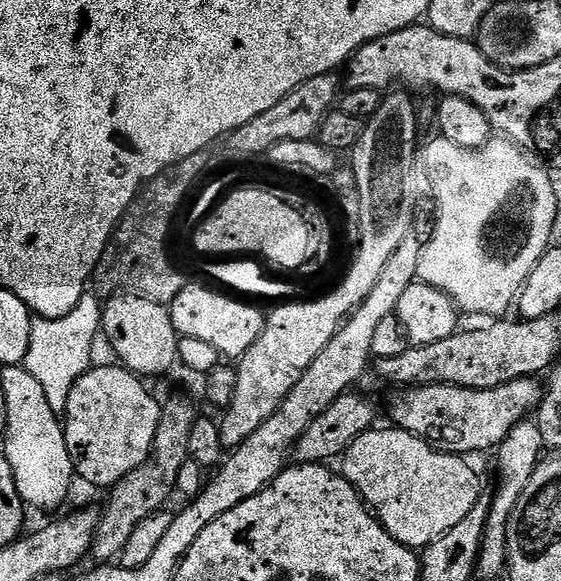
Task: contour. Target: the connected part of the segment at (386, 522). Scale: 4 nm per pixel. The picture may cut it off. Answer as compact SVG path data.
M388 430L364 431L345 450L343 474L349 484L361 494L377 522L387 533L391 533L391 537L395 537L395 541L399 541L404 547L424 549L451 529L455 529L455 525L459 525L459 521L463 521L463 517L471 513L478 499L482 498L481 483L477 480L476 473L465 464L468 462L462 456L434 451L431 444L424 443L418 435L413 435L410 431Z

